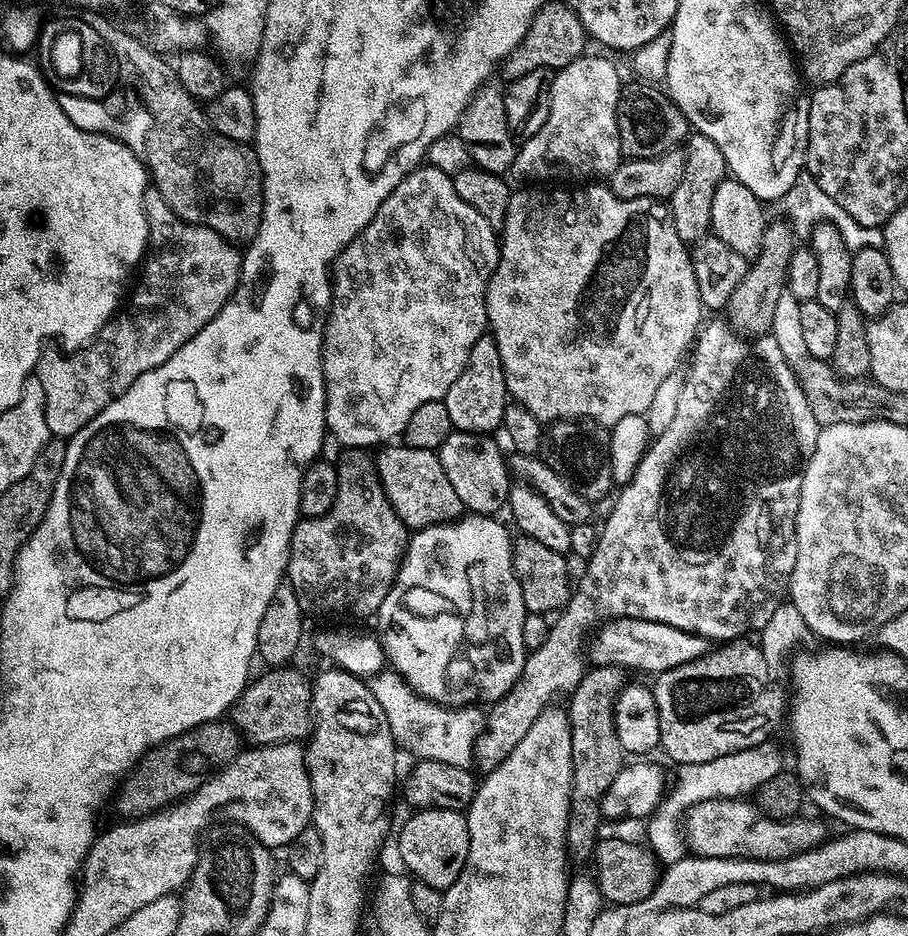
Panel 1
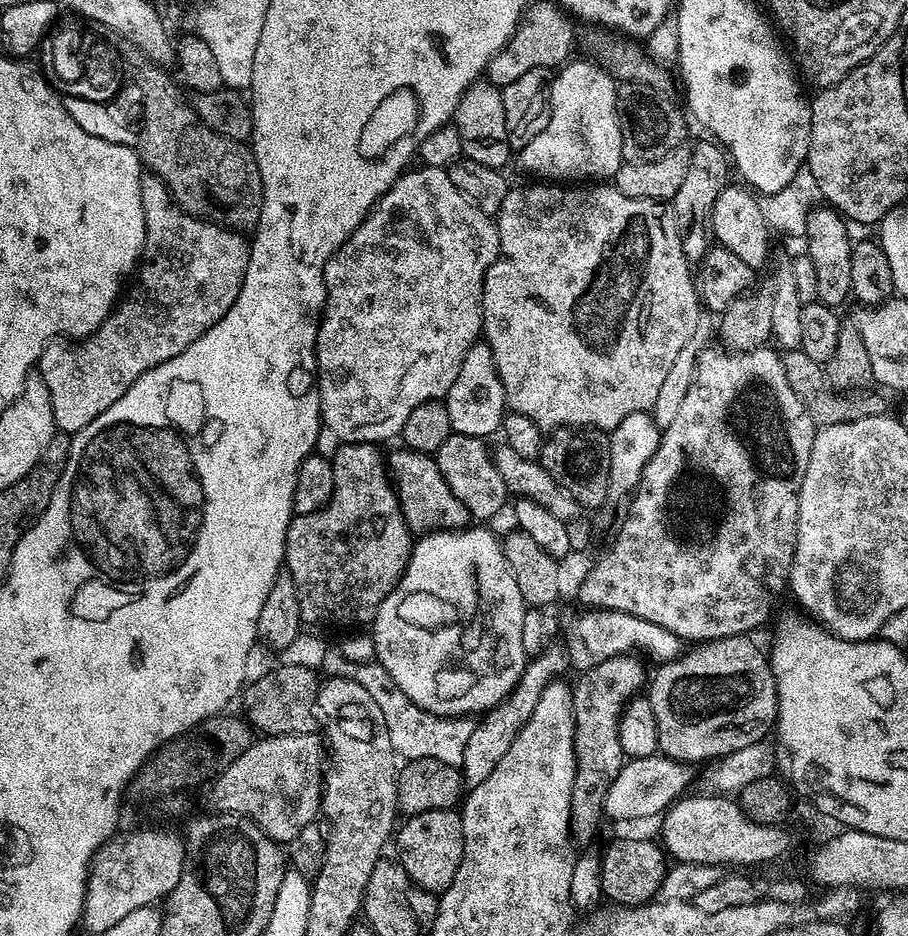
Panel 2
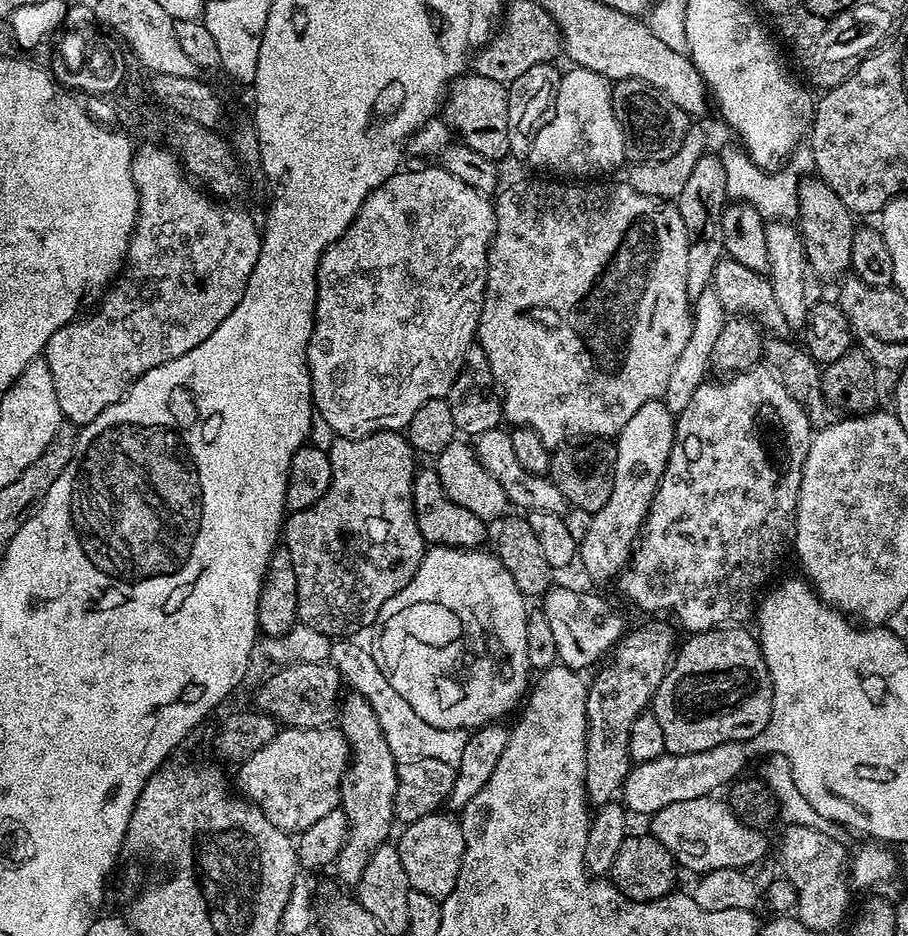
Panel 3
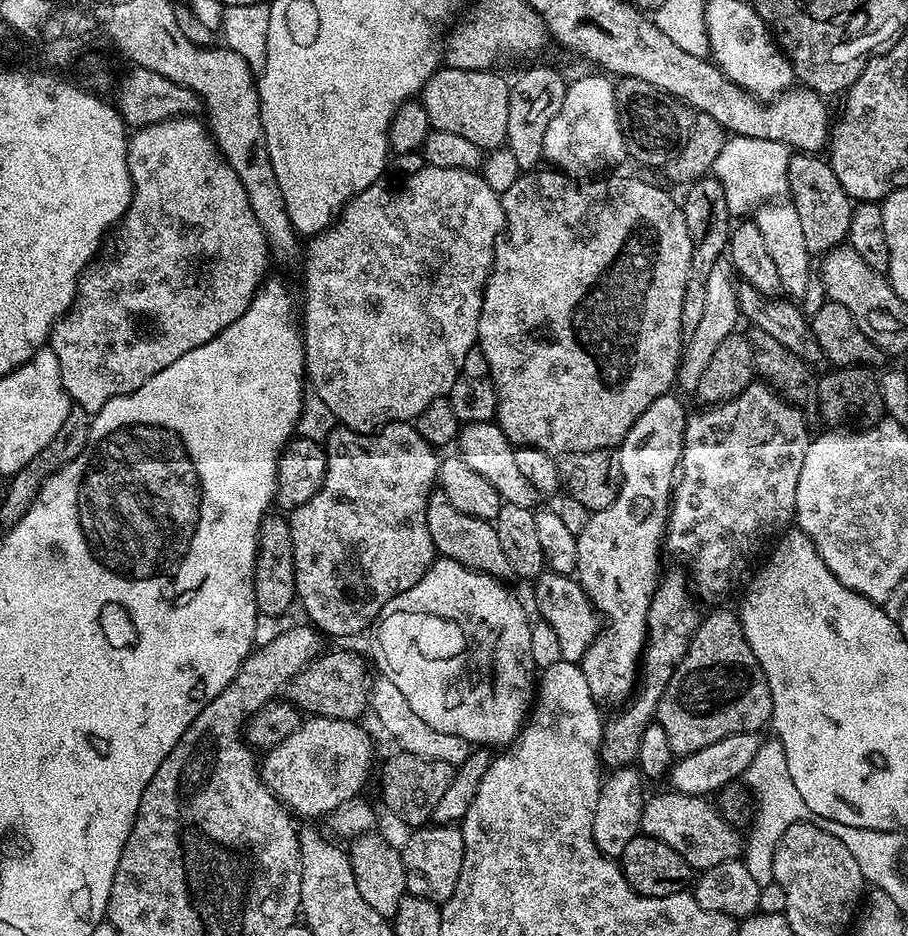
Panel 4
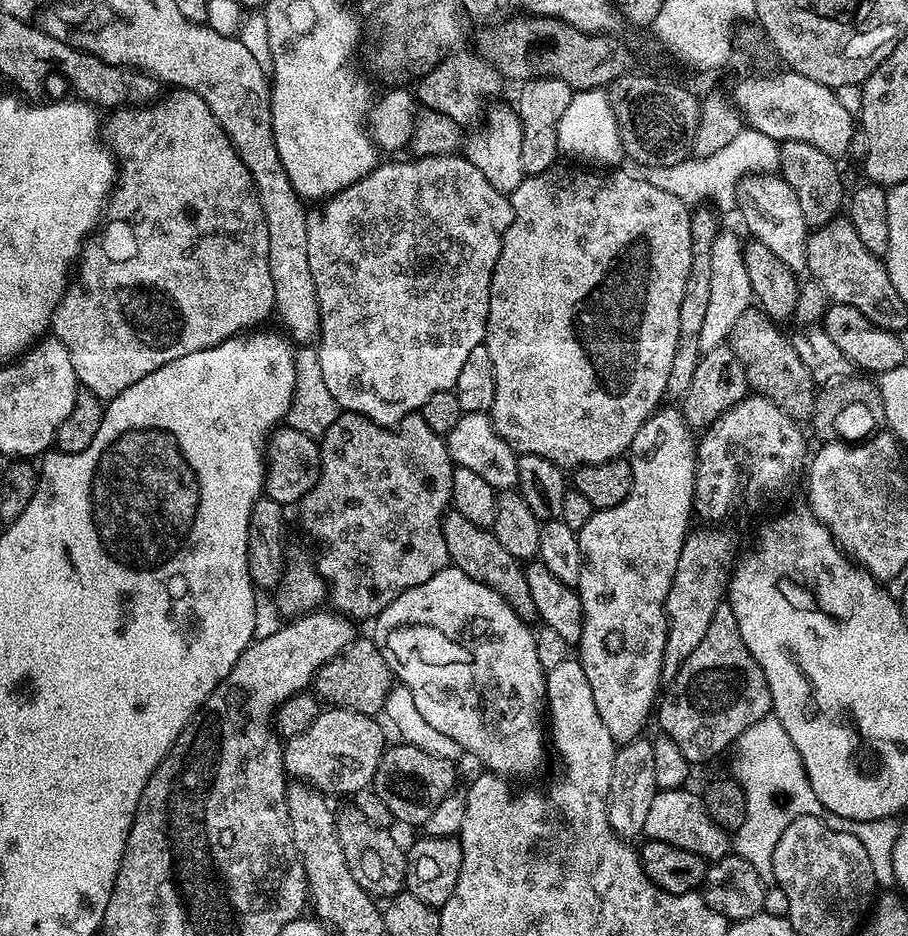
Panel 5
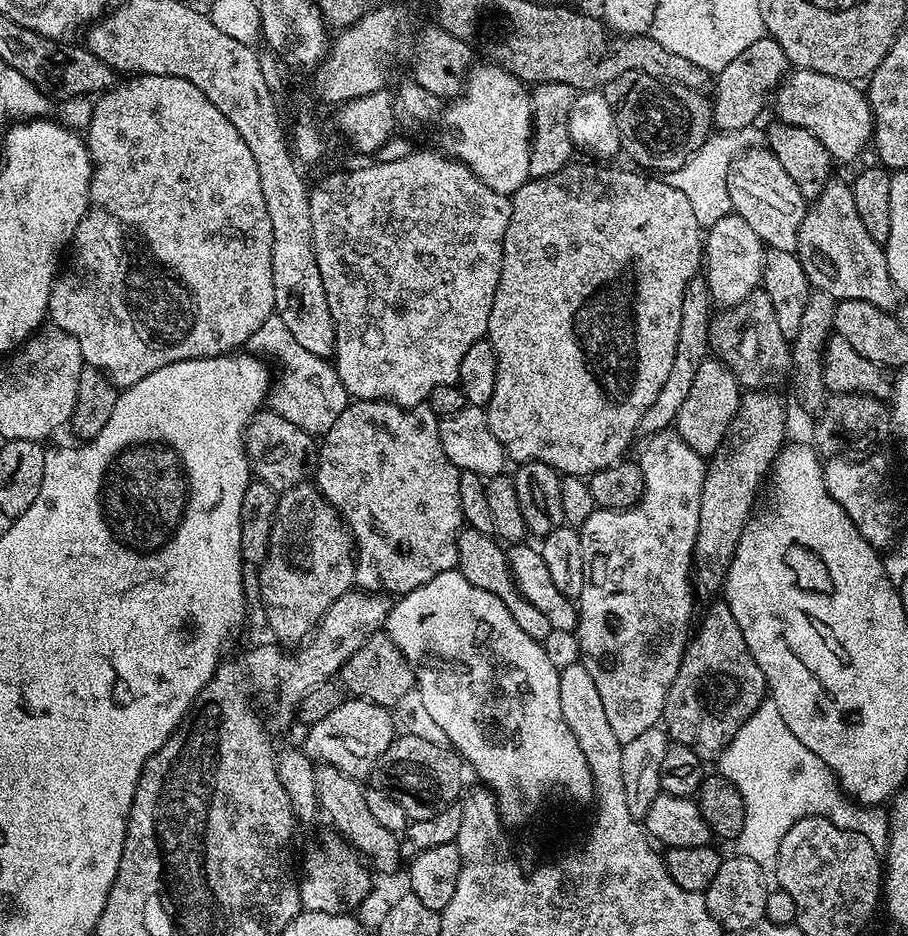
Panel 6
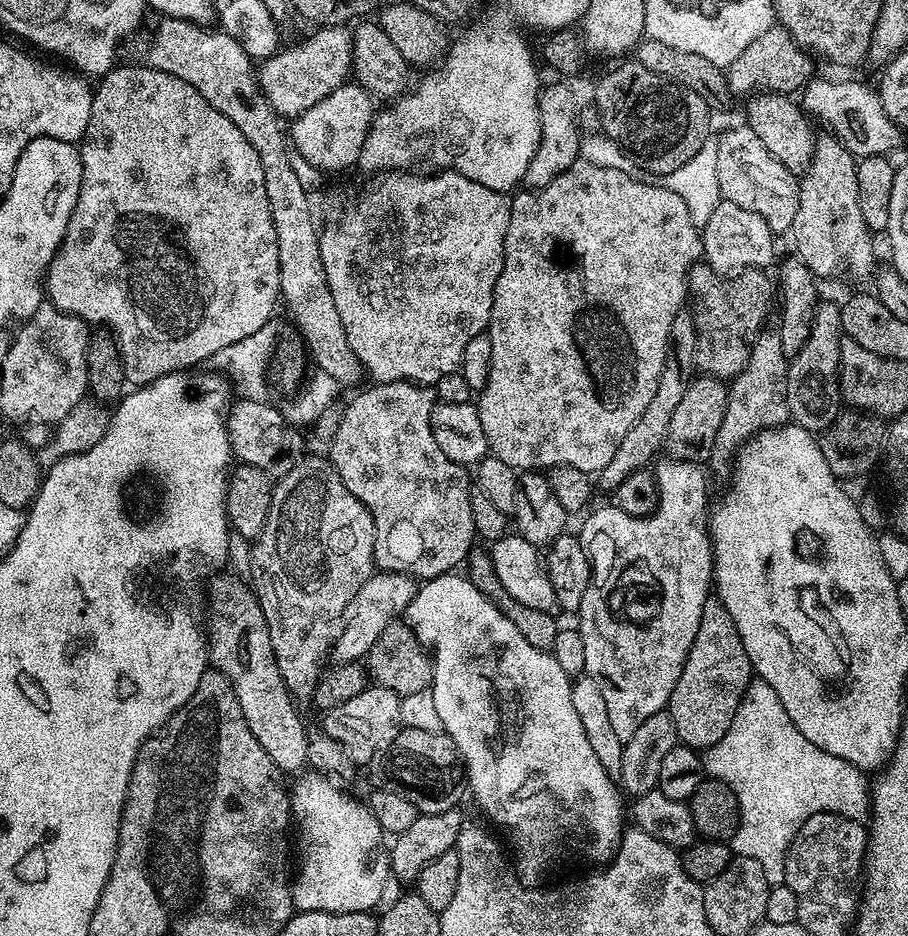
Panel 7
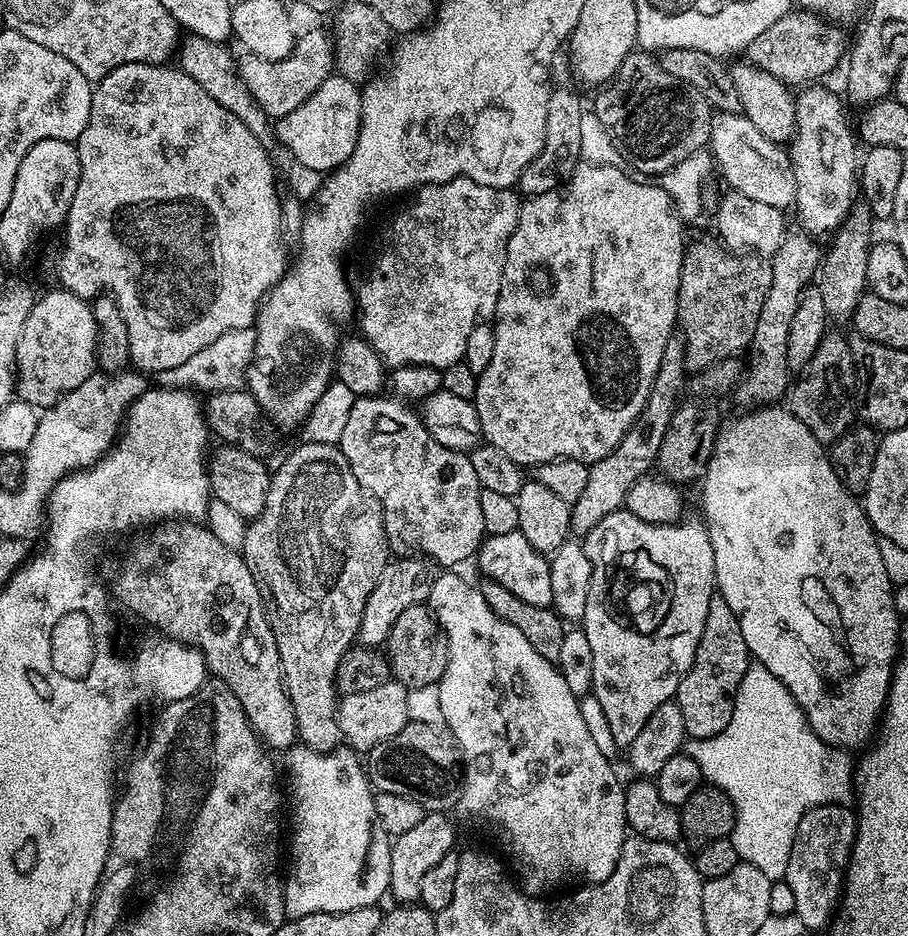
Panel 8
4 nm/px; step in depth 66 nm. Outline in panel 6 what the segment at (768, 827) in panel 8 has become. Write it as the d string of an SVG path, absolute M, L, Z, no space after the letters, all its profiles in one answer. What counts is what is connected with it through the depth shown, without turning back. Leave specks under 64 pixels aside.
M765 698L758 706L758 710L754 710L754 714L746 718L738 734L734 734L734 738L720 753L718 763L720 763L719 775L725 776L730 782L734 782L734 786L738 786L738 794L742 794L746 810L746 822L742 826L742 834L738 834L734 842L735 851L750 858L750 862L758 862L764 875L764 885L770 890L777 887L776 863L779 860L779 843L796 822L808 816L829 819L835 826L845 831L857 831L858 834L862 834L876 849L887 849L888 812L880 806L857 804L845 796L836 782L836 774L828 769L822 758L806 750L806 746L802 746L802 742L798 742L798 738L790 734L790 726L786 726L778 706L771 698Z

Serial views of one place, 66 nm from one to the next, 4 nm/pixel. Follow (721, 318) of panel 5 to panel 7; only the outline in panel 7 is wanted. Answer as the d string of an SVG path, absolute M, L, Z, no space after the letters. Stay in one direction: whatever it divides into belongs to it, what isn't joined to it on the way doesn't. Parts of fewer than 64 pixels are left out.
M721 199L702 230L702 260L720 276L731 278L749 270L764 270L772 260L774 234L758 214Z

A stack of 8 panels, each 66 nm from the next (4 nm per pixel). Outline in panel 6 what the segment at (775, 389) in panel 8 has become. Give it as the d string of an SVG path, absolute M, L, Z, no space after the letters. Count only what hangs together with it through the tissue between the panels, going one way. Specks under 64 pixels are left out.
M748 390L741 395L740 410L732 421L726 442L721 444L707 461L700 495L698 538L694 557L694 588L697 593L719 593L723 589L724 575L734 558L738 538L748 525L748 517L752 515L757 503L756 487L763 476L765 479L769 475L772 461L776 459L778 449L785 443L786 404L768 391Z

